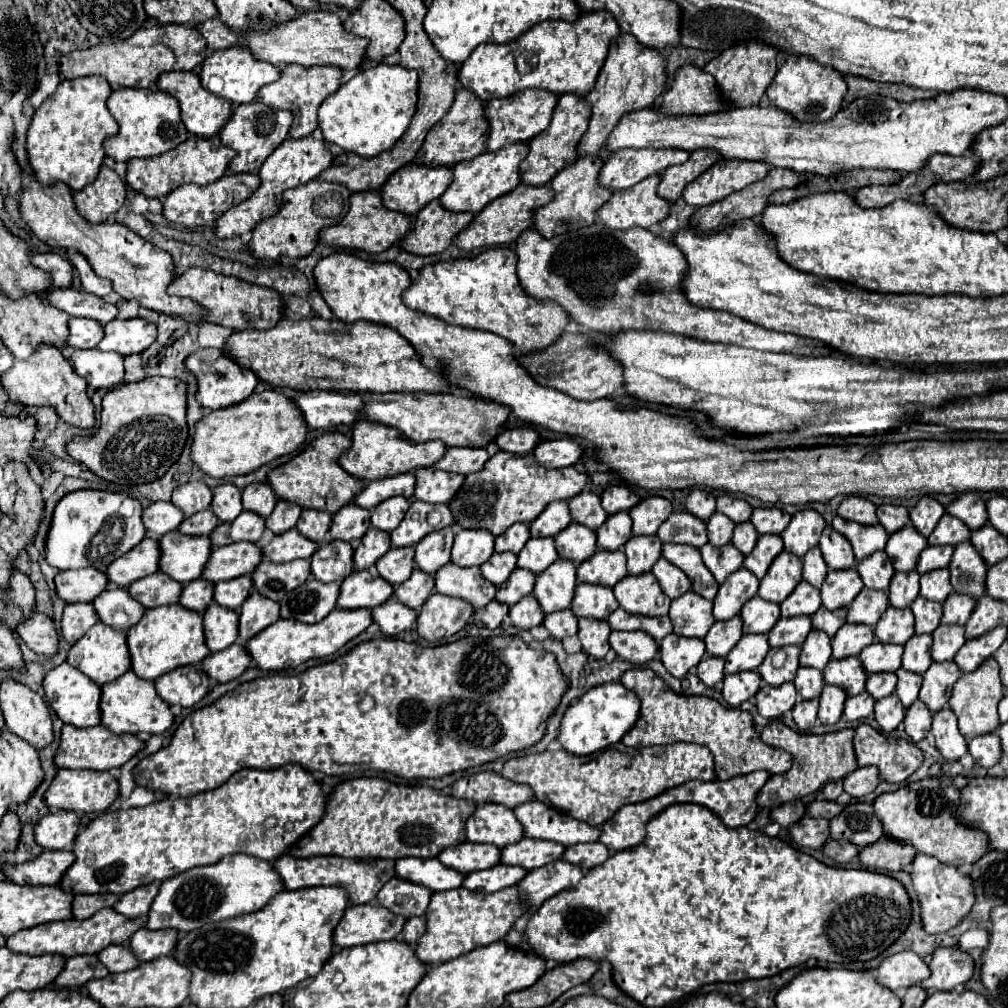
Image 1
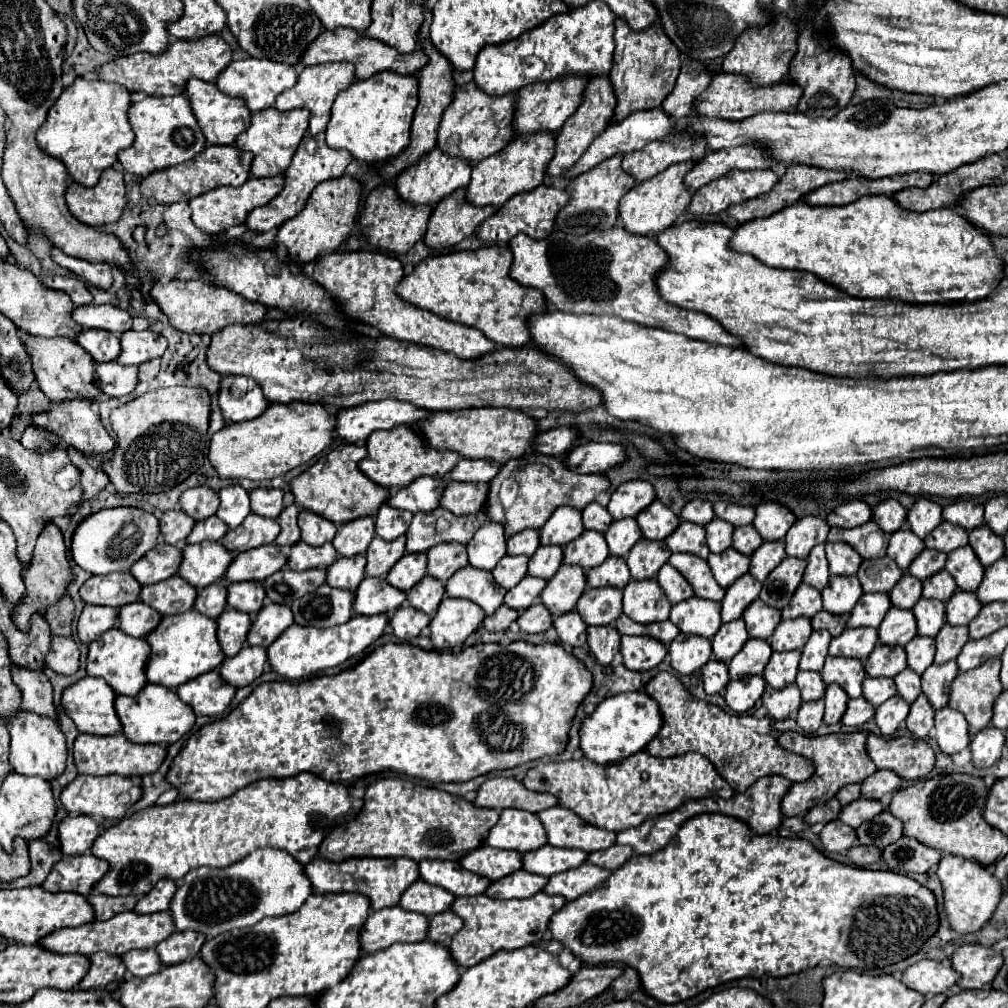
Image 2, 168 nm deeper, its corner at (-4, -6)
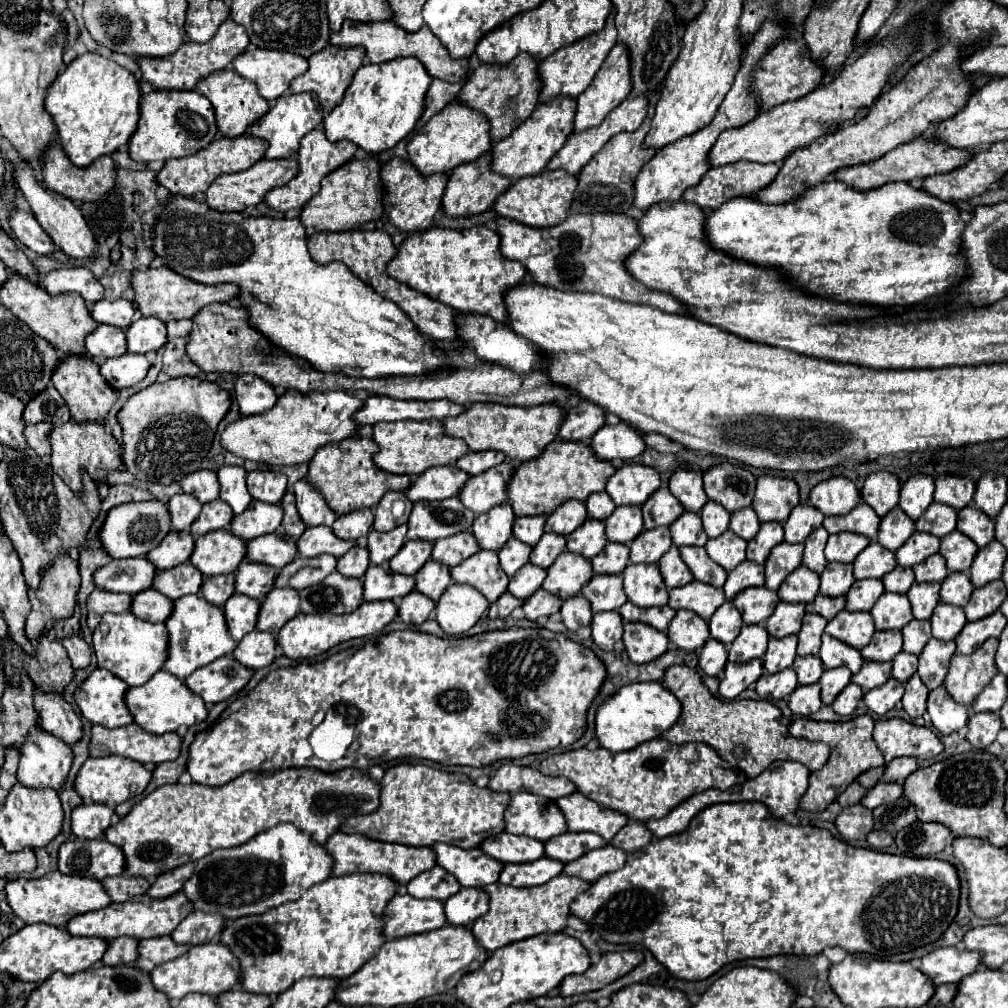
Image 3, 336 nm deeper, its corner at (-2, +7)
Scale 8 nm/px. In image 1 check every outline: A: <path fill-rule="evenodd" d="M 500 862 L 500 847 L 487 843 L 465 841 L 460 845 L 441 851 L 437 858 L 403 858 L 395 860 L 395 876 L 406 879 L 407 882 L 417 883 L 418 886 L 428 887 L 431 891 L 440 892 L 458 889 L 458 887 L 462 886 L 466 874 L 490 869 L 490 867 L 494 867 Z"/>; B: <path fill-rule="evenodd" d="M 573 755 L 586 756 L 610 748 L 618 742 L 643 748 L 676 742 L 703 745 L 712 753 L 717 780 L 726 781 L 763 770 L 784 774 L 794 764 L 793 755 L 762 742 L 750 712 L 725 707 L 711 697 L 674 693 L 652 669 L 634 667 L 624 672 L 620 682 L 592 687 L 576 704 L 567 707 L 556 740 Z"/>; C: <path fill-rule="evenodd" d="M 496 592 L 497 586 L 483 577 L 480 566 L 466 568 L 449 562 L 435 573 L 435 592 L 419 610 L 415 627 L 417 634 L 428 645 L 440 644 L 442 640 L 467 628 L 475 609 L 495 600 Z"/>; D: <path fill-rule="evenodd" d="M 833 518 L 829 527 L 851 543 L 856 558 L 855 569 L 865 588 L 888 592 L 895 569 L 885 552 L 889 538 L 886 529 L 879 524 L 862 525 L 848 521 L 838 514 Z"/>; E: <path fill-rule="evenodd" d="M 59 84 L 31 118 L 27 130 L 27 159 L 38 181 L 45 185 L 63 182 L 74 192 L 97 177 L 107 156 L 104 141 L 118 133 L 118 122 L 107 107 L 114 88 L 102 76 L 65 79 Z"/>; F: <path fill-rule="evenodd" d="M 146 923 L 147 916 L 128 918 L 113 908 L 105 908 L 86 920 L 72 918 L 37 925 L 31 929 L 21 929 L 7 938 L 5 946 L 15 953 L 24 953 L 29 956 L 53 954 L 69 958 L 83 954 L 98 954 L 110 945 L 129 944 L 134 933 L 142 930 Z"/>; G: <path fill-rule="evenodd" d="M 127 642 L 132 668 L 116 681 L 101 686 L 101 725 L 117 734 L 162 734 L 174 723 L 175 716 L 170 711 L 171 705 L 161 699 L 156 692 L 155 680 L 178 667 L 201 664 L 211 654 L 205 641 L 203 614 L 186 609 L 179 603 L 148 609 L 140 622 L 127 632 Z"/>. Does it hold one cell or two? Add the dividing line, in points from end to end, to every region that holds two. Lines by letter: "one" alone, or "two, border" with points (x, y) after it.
A: two, border (436, 858), (451, 868), (465, 874)
B: two, border (620, 682), (629, 688), (639, 698), (640, 702), (639, 718), (621, 741)
C: two, border (435, 592), (465, 599), (475, 608)
D: two, border (884, 550), (876, 550), (856, 563)
E: one
F: one
G: two, border (130, 670), (142, 678), (154, 680)

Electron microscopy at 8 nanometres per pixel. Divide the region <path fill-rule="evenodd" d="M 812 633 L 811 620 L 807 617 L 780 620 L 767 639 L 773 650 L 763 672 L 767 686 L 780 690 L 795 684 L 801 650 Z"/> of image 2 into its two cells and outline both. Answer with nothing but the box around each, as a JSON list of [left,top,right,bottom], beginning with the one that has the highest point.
[[767,617,812,652],[763,651,801,690]]

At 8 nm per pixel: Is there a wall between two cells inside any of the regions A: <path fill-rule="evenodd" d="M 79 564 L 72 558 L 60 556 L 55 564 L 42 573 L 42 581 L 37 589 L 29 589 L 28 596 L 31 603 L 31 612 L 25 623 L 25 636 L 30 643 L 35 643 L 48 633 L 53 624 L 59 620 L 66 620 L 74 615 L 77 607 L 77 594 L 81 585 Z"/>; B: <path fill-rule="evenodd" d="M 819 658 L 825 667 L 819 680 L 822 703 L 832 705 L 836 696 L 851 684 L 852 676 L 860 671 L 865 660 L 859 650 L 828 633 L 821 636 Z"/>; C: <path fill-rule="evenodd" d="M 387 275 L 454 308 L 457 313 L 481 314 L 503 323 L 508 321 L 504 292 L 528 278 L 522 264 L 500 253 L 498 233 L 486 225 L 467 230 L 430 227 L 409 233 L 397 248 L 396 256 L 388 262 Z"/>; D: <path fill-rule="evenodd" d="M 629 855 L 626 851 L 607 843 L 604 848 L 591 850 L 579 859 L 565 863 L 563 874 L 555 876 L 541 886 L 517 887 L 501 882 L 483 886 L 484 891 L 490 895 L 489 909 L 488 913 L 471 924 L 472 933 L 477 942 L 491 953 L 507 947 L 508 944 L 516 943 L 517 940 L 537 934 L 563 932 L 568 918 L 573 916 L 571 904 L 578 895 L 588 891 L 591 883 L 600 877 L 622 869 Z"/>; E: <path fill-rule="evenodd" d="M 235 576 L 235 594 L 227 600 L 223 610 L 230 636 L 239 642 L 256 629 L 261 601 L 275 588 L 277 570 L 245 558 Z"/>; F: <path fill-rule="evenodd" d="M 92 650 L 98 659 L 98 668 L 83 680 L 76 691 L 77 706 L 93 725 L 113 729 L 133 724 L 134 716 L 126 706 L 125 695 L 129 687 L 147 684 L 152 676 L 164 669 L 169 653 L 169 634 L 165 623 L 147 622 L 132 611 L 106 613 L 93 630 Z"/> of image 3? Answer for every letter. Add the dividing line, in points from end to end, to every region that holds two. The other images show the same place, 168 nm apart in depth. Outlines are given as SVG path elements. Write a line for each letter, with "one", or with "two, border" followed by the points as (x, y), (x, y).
A: one
B: two, border (825, 669), (844, 665), (852, 675)
C: one
D: two, border (563, 874), (575, 875), (591, 882)
E: two, border (235, 593), (244, 593), (260, 601)
F: two, border (98, 667), (108, 669), (128, 687)

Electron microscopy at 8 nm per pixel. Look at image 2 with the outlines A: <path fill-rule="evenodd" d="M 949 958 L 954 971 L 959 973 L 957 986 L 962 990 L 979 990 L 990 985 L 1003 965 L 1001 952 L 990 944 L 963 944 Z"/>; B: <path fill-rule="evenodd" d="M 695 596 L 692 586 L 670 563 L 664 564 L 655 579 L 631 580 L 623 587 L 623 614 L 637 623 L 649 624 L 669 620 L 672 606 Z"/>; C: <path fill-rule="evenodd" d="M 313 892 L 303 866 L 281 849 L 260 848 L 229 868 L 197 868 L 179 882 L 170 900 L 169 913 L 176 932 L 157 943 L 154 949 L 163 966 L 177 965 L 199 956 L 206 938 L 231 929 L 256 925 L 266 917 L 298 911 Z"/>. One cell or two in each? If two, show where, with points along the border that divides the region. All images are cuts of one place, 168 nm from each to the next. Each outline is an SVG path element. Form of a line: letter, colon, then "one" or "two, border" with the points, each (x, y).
A: one
B: two, border (655, 577), (665, 597), (672, 605)
C: two, border (176, 932), (178, 930), (190, 929), (201, 932), (206, 937)

